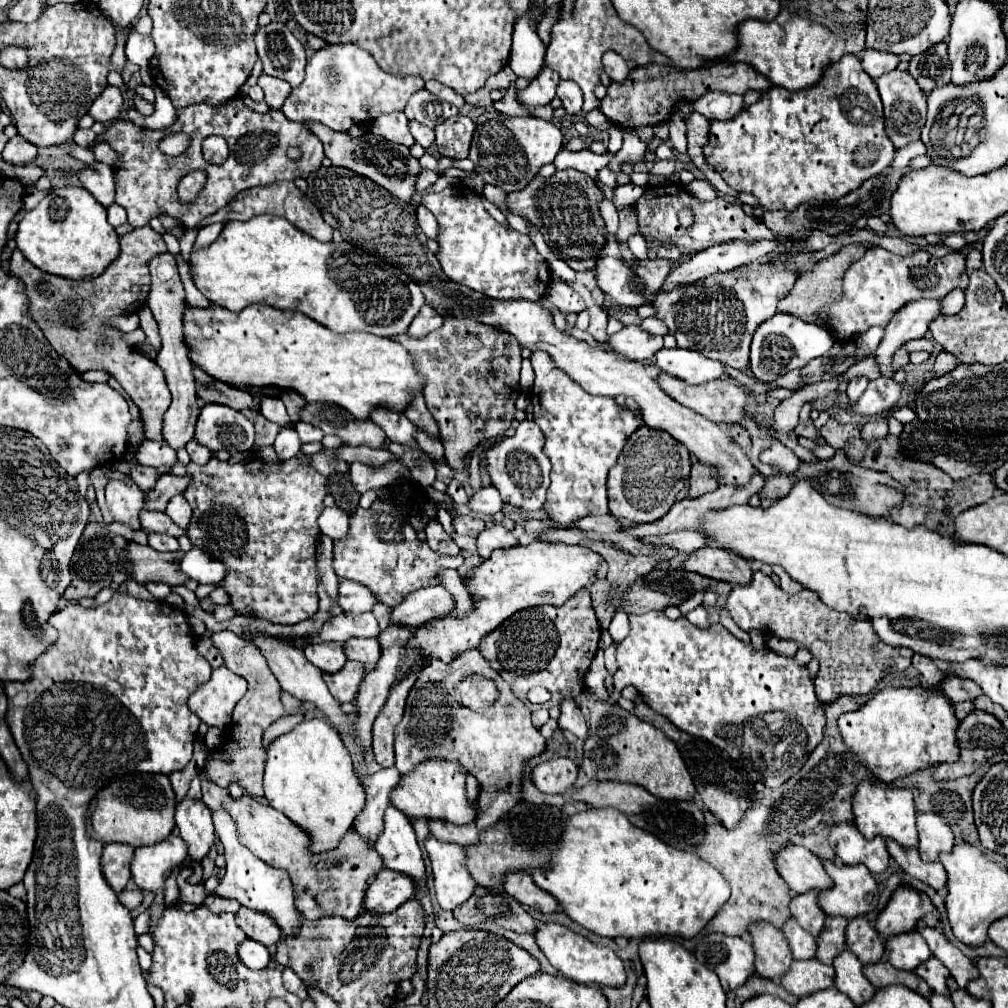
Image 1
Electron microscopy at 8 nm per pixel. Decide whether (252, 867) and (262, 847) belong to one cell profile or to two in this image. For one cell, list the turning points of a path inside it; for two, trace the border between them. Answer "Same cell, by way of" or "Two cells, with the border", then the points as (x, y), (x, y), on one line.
Two cells, with the border (224, 810), (230, 814), (232, 820), (236, 823), (239, 841), (254, 856), (263, 860), (272, 868), (288, 871), (294, 887), (295, 905), (304, 920)

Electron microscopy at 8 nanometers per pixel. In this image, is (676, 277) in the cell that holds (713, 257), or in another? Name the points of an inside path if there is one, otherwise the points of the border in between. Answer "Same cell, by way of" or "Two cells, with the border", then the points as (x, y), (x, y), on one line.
Same cell, by way of (684, 273)

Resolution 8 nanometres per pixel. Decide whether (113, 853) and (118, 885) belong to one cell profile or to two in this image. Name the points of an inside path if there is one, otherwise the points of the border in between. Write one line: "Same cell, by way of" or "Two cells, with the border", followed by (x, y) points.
Same cell, by way of (112, 878)

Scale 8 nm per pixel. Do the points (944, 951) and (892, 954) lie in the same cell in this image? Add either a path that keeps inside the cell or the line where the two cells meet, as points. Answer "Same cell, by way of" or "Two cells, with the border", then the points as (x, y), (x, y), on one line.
Two cells, with the border (916, 929), (918, 931), (918, 934), (921, 934), (922, 938), (924, 938), (924, 940), (928, 943), (931, 955)

